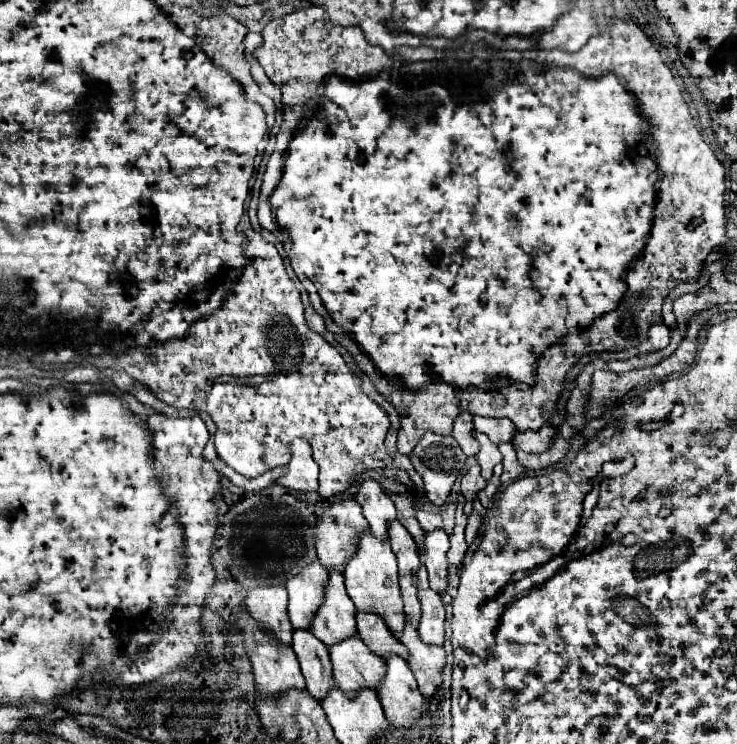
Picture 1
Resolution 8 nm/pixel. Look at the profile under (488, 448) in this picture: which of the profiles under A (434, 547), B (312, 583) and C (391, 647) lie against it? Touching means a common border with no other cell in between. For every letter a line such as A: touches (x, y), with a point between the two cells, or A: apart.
A: apart
B: apart
C: apart

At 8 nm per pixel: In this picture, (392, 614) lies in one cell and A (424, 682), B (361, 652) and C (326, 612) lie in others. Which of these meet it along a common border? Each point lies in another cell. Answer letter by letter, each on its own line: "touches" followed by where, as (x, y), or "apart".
A: touches (403, 628)
B: apart
C: touches (348, 594)

